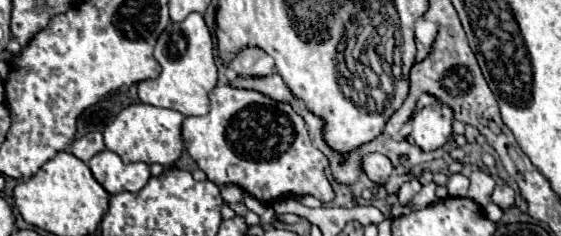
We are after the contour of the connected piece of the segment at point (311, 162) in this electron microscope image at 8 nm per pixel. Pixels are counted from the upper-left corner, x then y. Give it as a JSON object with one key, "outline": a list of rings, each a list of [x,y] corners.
{"outline":[[[230,84],[216,86],[210,92],[210,112],[206,116],[188,116],[182,124],[182,138],[188,154],[194,158],[194,162],[208,176],[210,182],[218,186],[240,186],[244,192],[264,202],[266,206],[272,206],[274,202],[280,202],[290,196],[306,194],[318,198],[324,204],[334,200],[334,188],[324,172],[326,168],[330,168],[330,162],[312,144],[302,116],[288,102],[276,102],[264,96],[262,92],[234,88]]]}

